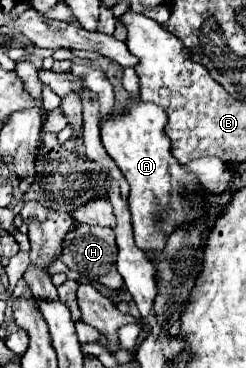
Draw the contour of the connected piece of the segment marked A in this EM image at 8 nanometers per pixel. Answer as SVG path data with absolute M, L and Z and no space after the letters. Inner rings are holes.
M132 94L124 112L116 116L110 114L100 122L102 144L130 184L128 206L132 212L134 240L148 256L162 250L170 230L182 222L194 222L194 218L204 216L204 202L198 198L198 178L196 174L182 170L178 160L170 154L170 140L164 134L166 122L166 112L162 112L160 106L142 102L140 96ZM156 218L162 218L160 226L156 226Z

